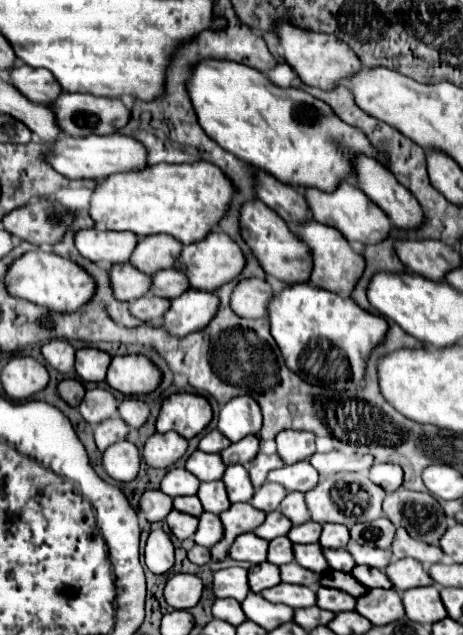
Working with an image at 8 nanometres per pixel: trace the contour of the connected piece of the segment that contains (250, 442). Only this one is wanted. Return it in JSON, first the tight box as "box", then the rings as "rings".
{"box":[220,436,258,466],"rings":[[[246,436],[240,442],[234,442],[232,446],[228,446],[224,452],[220,452],[226,466],[230,466],[230,464],[248,466],[256,458],[256,454],[258,454],[258,438],[256,436]]]}

